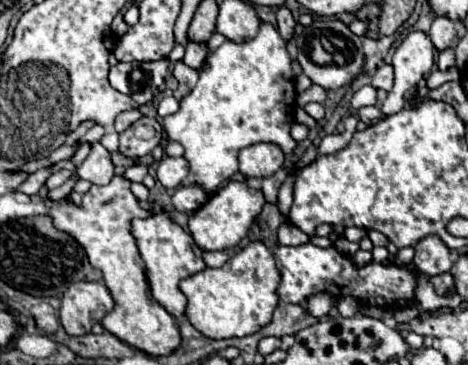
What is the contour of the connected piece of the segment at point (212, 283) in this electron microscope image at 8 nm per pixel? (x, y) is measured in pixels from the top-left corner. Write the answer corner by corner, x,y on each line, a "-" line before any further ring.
252,242
246,248
242,248
236,256
232,256
222,268
206,268
190,278
184,278
180,282
180,290
188,298
188,308
186,308
186,318
190,324
200,330
208,338
232,338
232,336
248,336
258,332
262,326
270,324
274,308
278,306
278,288
280,282
280,270
276,266
276,260
272,252
262,244
262,242

